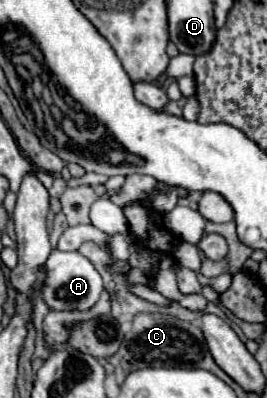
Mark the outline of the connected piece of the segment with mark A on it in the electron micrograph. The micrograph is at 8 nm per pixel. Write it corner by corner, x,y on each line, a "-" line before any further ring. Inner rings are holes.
55,249
49,259
43,263
45,271
45,285
41,289
41,299
47,303
49,311
73,311
73,309
91,309
101,293
103,293
103,281
95,267
79,253
63,253

